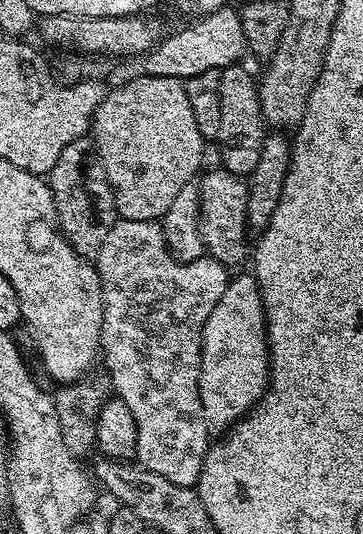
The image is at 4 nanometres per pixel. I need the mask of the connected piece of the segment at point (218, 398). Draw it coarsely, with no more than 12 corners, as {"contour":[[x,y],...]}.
{"contour":[[254,274],[230,280],[203,326],[201,409],[226,432],[271,378]]}

